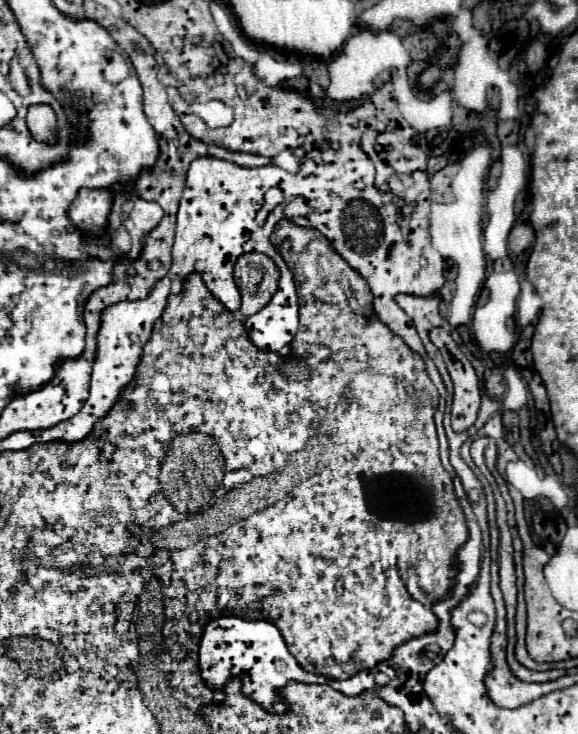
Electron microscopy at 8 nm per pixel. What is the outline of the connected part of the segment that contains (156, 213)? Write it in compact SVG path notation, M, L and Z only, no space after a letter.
M138 198L136 206L132 208L132 212L126 220L126 228L130 230L132 238L144 238L160 224L162 216L164 216L164 212L158 204Z

